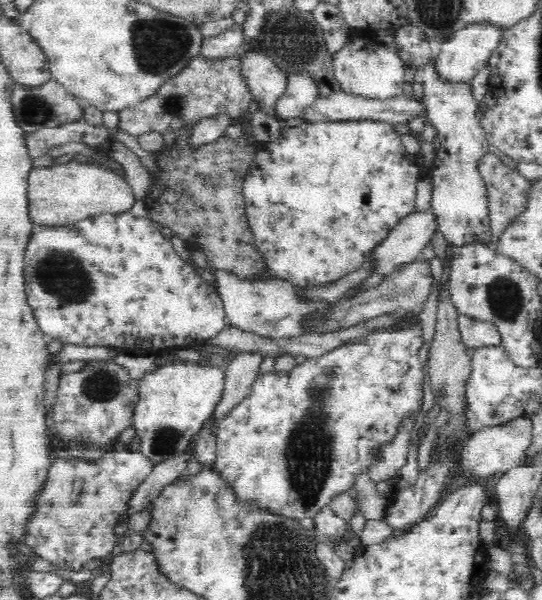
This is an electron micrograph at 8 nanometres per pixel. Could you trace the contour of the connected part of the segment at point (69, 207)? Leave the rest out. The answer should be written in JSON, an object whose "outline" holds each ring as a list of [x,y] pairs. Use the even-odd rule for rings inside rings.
{"outline":[[[61,163],[33,168],[28,175],[28,209],[34,226],[72,226],[99,214],[127,212],[136,202],[133,191],[123,176],[100,165]]]}

